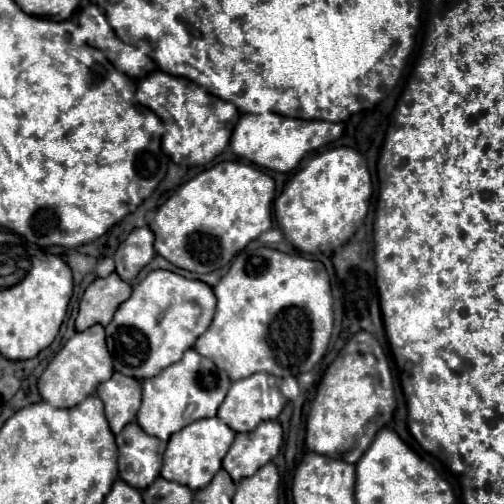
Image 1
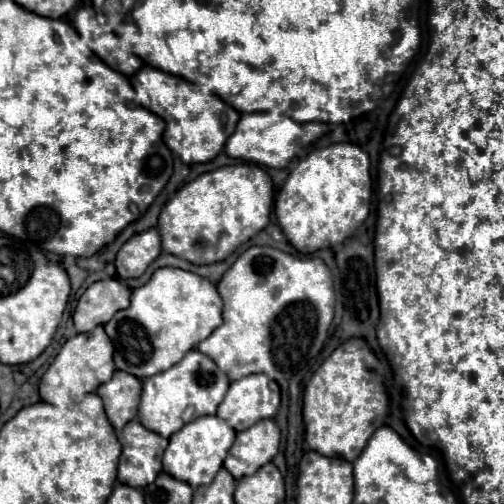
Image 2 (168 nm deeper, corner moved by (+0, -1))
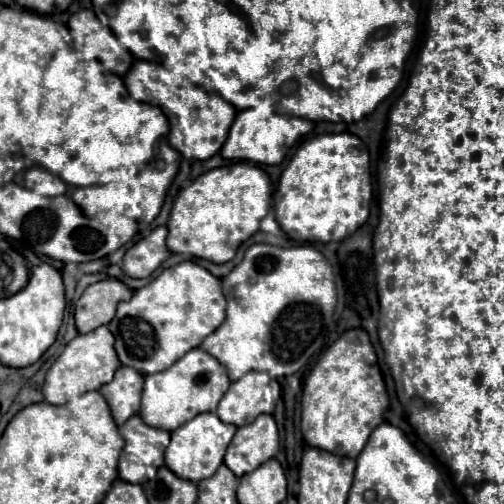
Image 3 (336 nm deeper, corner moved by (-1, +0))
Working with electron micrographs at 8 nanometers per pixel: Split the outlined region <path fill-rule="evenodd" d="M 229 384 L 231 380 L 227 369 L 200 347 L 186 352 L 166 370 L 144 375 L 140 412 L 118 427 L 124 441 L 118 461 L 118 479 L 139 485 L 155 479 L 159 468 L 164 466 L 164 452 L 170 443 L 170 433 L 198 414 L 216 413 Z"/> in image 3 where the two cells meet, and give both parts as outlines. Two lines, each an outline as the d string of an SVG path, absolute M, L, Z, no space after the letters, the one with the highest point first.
M193 348L171 367L156 374L144 375L138 416L148 426L169 433L203 412L216 413L217 405L231 384L227 369L202 348Z
M138 415L131 416L118 431L124 441L118 461L118 479L139 485L155 479L159 468L164 466L170 433L148 426Z

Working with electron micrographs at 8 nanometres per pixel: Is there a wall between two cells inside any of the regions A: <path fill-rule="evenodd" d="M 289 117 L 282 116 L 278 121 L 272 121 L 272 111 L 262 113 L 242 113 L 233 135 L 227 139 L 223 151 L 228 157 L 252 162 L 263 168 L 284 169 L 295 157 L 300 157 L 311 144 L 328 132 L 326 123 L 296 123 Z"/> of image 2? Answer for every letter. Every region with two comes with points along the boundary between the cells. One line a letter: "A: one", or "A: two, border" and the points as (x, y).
A: one

